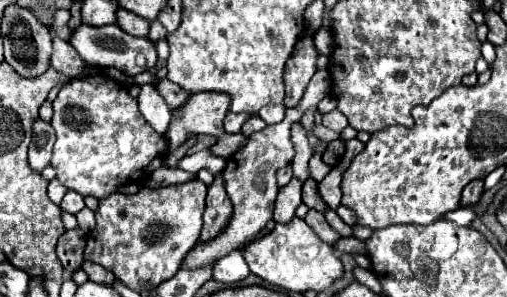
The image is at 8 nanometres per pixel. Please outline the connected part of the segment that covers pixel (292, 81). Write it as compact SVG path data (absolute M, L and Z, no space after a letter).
M301 39L285 65L285 107L297 107L309 79L317 71L315 67L317 51L313 47L313 39Z

